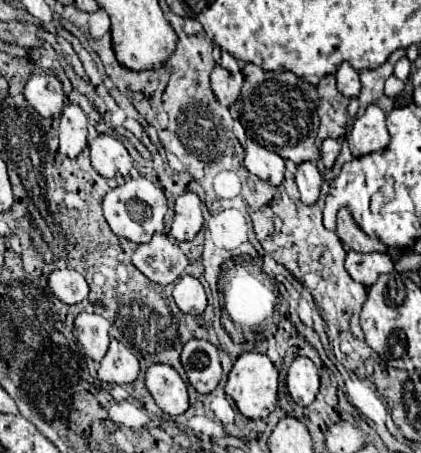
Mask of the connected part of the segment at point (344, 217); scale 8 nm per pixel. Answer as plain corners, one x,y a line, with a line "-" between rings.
339,214
337,216
337,236
343,242
345,248
355,252
387,252
387,248
375,240
363,234
363,230
355,224
351,214

